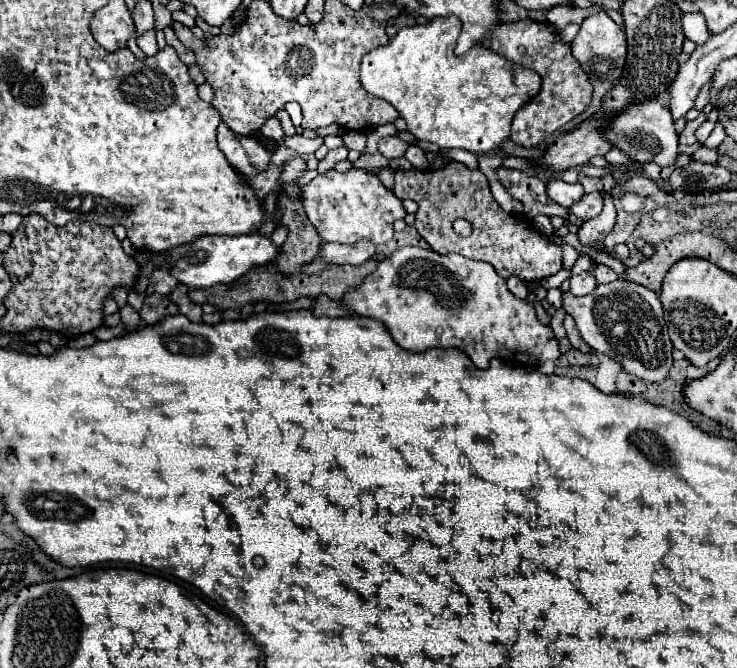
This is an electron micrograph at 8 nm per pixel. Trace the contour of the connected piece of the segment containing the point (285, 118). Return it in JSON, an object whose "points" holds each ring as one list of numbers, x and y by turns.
{"points":[[281,109,277,112,276,117,279,119,285,136,293,136,295,131,295,126,285,109]]}

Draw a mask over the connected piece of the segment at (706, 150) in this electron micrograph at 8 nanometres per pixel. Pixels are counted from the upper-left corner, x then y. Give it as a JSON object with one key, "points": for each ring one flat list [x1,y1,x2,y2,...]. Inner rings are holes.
{"points":[[701,145,701,147,693,153,693,159,697,159,697,161,705,161,705,163,715,163,717,157,719,157,717,149,711,149,711,147,705,147,705,145]]}

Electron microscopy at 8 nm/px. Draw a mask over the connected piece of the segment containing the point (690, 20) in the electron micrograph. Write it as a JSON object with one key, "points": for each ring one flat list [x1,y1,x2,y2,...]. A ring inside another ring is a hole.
{"points":[[683,13,683,33,687,39,691,39,693,43,697,45,703,45,707,39,709,39,709,33,707,33,707,25,705,25,705,19,701,13]]}

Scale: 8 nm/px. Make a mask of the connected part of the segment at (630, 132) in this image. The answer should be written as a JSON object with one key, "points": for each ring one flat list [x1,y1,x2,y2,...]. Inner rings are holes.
{"points":[[657,101,635,105,629,107,627,111,621,111,611,123,611,127,607,127,605,137,611,139,615,147,631,155,631,159,641,163,653,161,659,167,673,167,679,155,679,135,675,133,675,123,671,119,671,113,667,107,659,105]]}

